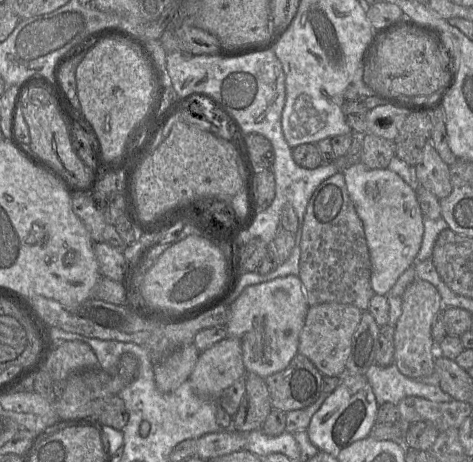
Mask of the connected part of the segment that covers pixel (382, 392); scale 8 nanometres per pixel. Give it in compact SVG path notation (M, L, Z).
M395 363L387 367L372 364L366 378L375 395L378 405L392 403L397 405L410 396L422 397L433 402L450 402L453 399L436 384L435 369L432 379L419 381L404 376Z

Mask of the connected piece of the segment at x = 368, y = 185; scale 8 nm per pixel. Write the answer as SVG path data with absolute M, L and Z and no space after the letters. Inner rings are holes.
M359 162L343 171L349 197L360 218L371 261L371 287L375 294L386 296L400 275L412 264L421 247L424 224L416 192L395 172L369 169Z

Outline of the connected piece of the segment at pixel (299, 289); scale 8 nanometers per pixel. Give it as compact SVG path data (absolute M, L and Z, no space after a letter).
M288 275L246 287L230 305L227 336L240 340L246 372L267 378L285 369L298 353L299 335L310 306L298 276Z

